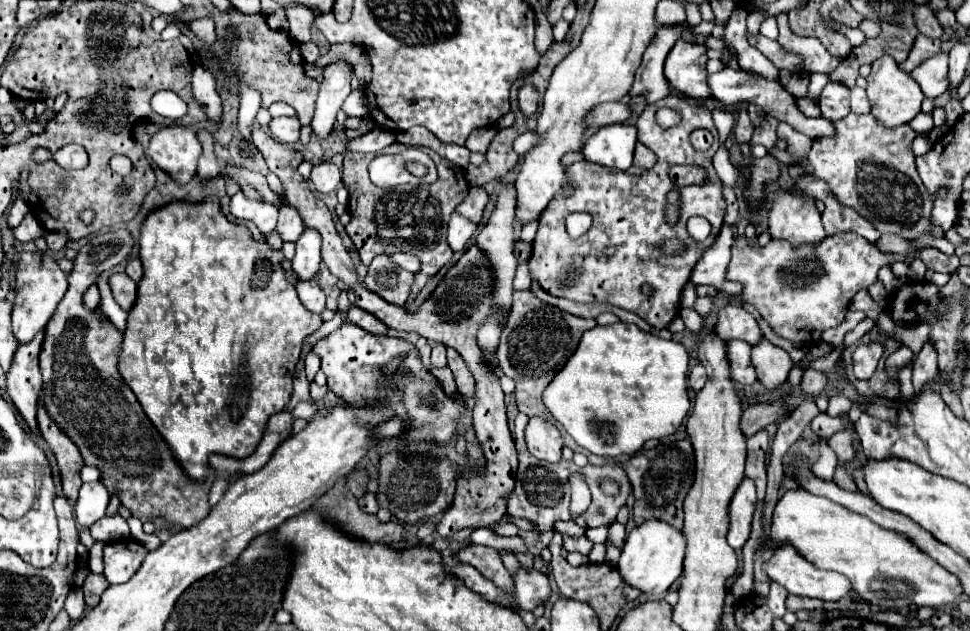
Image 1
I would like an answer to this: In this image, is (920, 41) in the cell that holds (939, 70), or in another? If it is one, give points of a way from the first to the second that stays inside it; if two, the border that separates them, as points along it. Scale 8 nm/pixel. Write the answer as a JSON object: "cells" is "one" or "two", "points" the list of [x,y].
{"cells":"two","points":[[911,73],[927,58],[933,57],[941,51]]}

